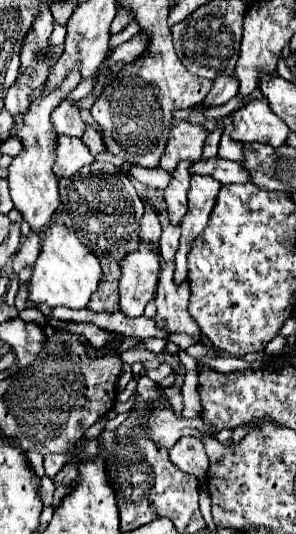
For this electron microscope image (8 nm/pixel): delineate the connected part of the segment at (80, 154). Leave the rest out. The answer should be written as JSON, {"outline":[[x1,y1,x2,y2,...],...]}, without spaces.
{"outline":[[69,136,57,138,57,162,53,170,59,178,73,176,91,162,95,162,95,156,89,152,89,148,83,144,81,138,69,138]]}

